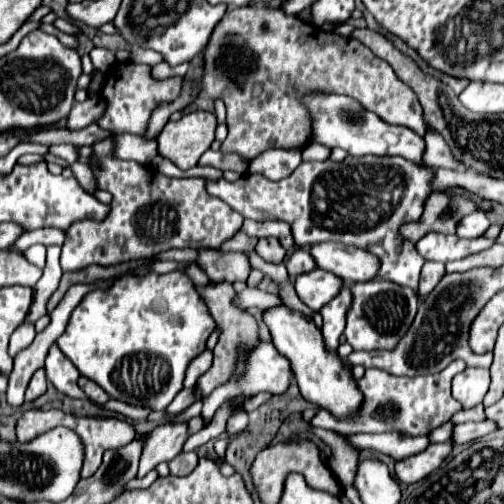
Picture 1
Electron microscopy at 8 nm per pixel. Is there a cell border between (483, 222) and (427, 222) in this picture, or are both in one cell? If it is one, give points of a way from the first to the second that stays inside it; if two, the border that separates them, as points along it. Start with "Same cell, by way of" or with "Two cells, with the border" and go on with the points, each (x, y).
Two cells, with the border (456, 234), (456, 226), (459, 225), (459, 223), (462, 221), (462, 218), (465, 217), (465, 215), (474, 213), (476, 210), (478, 210)

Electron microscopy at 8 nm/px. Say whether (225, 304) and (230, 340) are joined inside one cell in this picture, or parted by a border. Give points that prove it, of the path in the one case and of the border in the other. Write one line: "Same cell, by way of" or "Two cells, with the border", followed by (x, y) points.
Same cell, by way of (226, 322)

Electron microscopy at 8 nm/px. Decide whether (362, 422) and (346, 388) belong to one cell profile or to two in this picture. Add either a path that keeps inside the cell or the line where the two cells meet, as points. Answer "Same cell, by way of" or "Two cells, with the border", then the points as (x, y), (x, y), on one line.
Two cells, with the border (319, 409), (326, 409), (332, 416), (342, 420), (347, 420), (349, 417), (359, 413), (364, 405), (364, 395), (357, 385), (357, 380)

